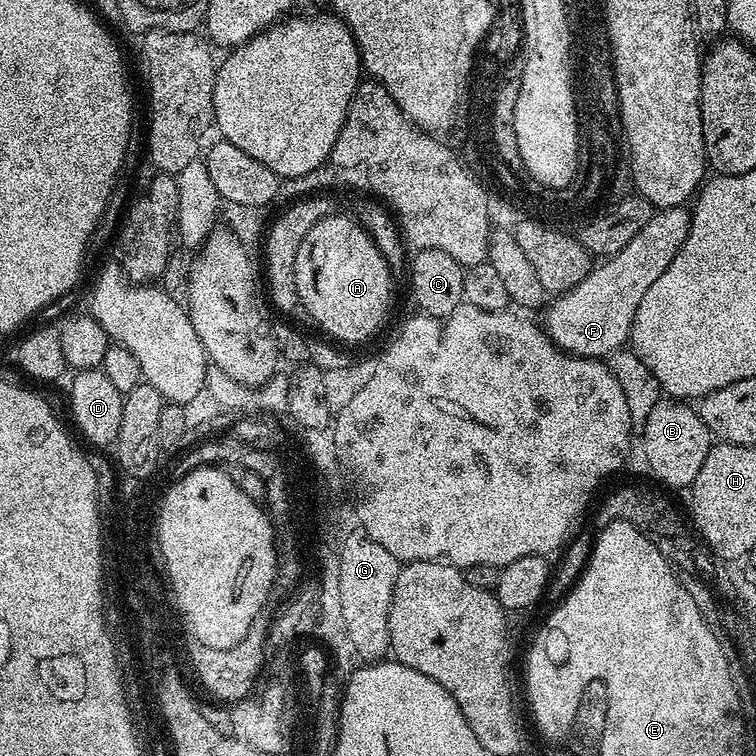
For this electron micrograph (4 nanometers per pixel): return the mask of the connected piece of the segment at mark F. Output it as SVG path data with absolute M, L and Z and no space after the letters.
M684 206L653 211L646 226L618 254L597 263L578 286L559 293L553 299L556 301L547 305L548 313L542 319L542 327L552 343L572 356L593 358L606 358L625 347L632 335L634 314L642 306L642 297L658 282L662 270L674 262L674 254L682 250L691 221L692 213Z

